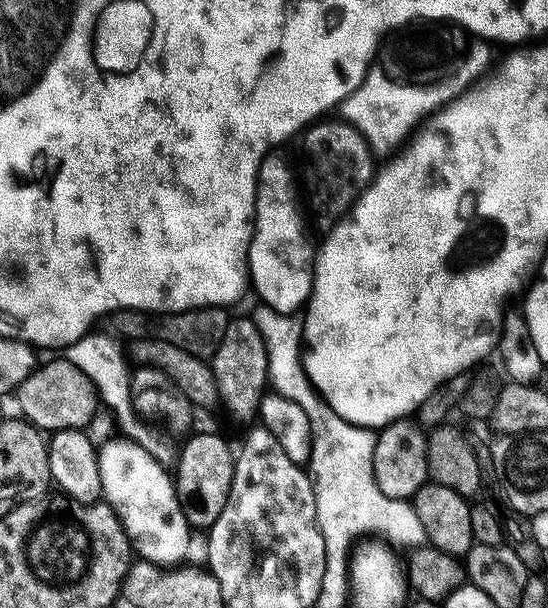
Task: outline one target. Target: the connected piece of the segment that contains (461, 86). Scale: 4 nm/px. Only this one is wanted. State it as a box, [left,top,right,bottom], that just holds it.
[340,40,491,155]

